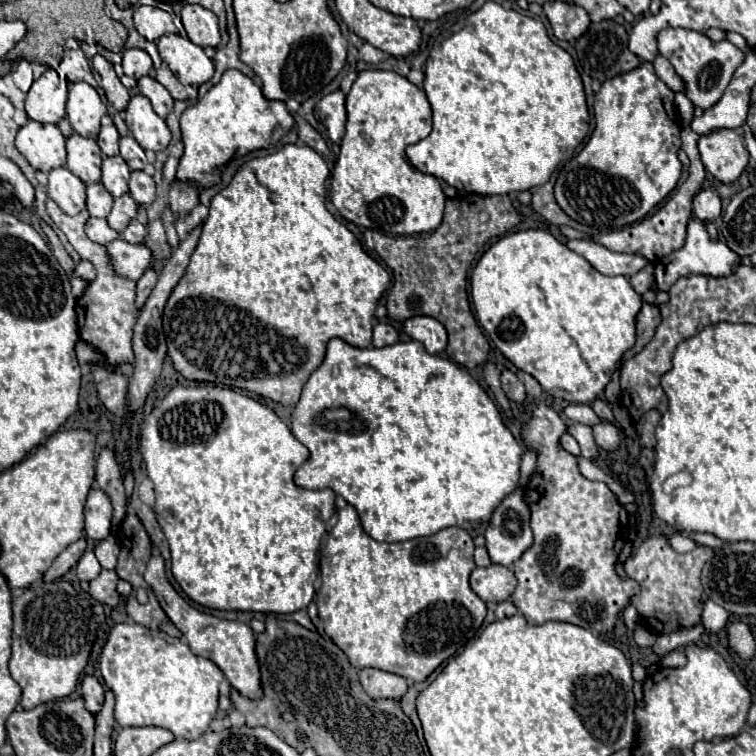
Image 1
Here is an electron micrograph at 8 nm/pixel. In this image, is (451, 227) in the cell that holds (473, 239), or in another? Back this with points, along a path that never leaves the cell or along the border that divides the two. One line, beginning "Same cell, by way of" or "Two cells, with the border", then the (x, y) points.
Same cell, by way of (463, 232)

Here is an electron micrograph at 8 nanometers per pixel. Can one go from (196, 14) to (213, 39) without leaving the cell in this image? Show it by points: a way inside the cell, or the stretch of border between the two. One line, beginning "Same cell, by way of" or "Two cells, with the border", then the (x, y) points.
Same cell, by way of (211, 25)

